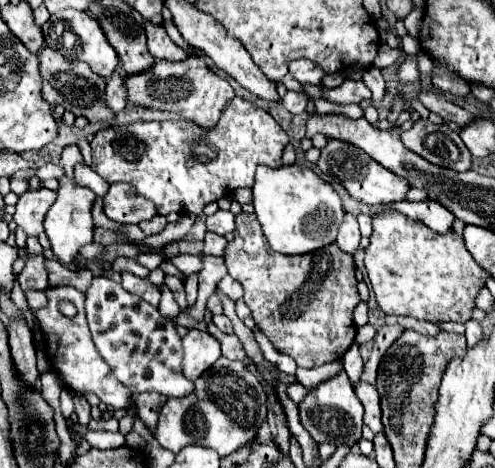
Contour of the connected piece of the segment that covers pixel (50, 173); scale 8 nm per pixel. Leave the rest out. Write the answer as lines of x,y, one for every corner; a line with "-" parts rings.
47,163
43,167
39,167
35,171
35,175
41,179
41,181
47,181
47,179
61,179
63,177
63,167
55,165
55,163

